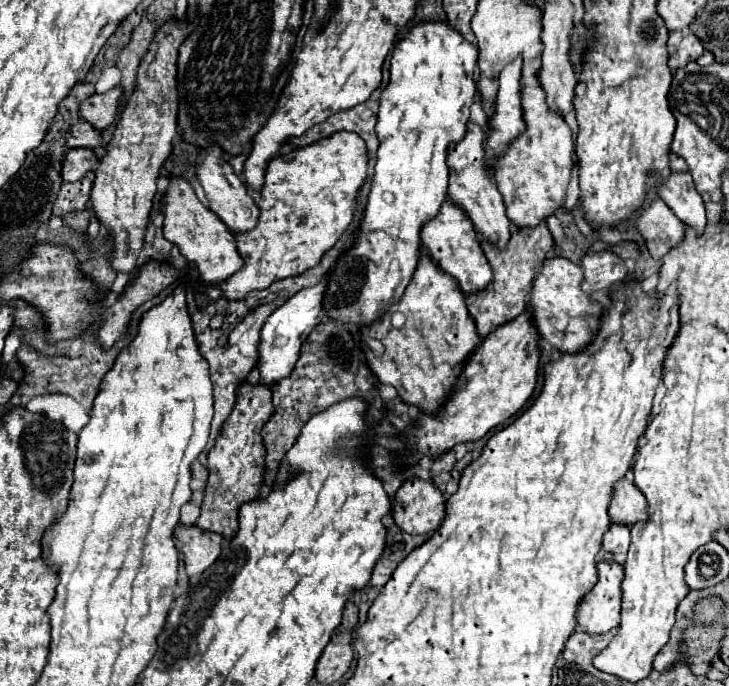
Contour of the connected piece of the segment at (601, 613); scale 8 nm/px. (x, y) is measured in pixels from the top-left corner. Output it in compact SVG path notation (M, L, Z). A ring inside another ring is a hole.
M616 561L598 563L598 581L588 591L588 595L582 597L582 601L578 605L578 611L576 611L578 625L584 627L586 633L590 633L590 635L608 633L612 627L620 625L620 597L622 597L620 583L622 583L622 577L624 577L624 567L618 565Z

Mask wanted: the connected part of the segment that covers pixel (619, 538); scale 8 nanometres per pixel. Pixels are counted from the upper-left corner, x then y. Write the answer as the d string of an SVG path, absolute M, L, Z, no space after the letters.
M612 523L610 529L604 535L602 549L608 551L608 553L612 553L612 555L618 555L618 553L624 553L626 555L628 545L630 545L630 529L626 525Z

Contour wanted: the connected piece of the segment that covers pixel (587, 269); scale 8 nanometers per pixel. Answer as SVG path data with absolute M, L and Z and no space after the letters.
M610 249L598 251L594 255L586 255L582 259L582 269L584 269L582 289L590 293L598 289L610 289L628 275L624 259Z

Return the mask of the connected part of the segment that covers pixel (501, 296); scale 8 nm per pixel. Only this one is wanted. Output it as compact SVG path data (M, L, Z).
M542 221L534 229L514 229L506 251L498 251L490 243L484 243L484 241L480 241L480 243L492 265L494 279L484 291L468 295L466 305L468 305L470 317L476 323L478 335L486 337L490 331L494 331L502 323L518 317L526 309L526 295L530 293L532 281L538 275L538 269L542 269L542 263L548 259L548 253L552 251L554 241L552 241L550 231L546 229L546 221Z

